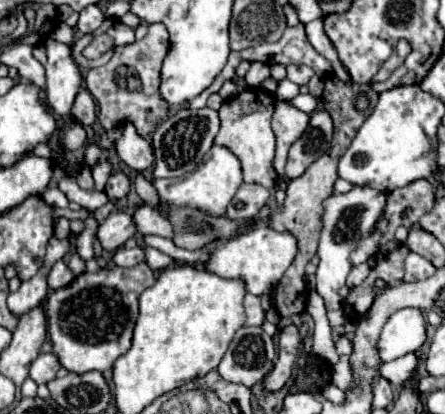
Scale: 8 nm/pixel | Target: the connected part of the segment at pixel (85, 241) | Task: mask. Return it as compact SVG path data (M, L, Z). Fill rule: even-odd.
M90 216L90 218L86 218L86 228L84 228L84 232L76 238L76 252L78 252L78 256L80 256L84 262L88 262L90 258L94 258L92 242L94 242L96 230L98 230L98 222Z

